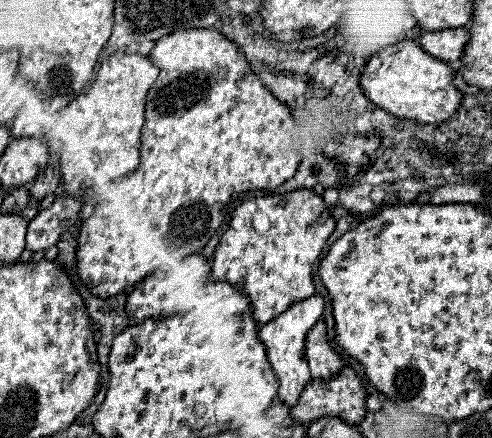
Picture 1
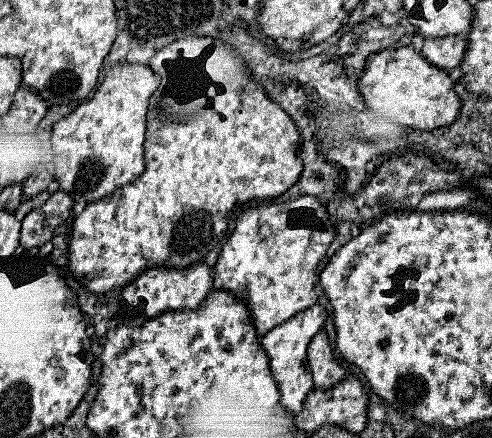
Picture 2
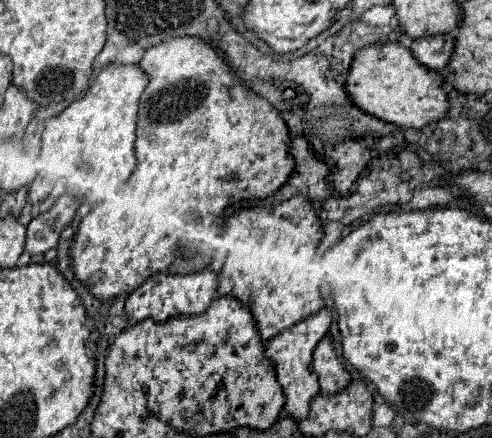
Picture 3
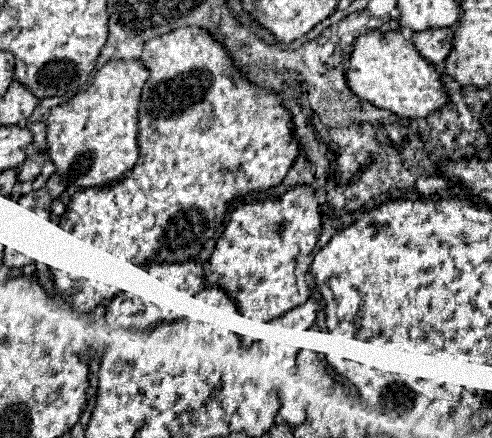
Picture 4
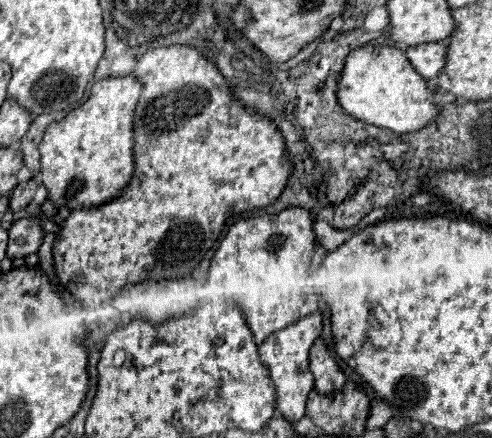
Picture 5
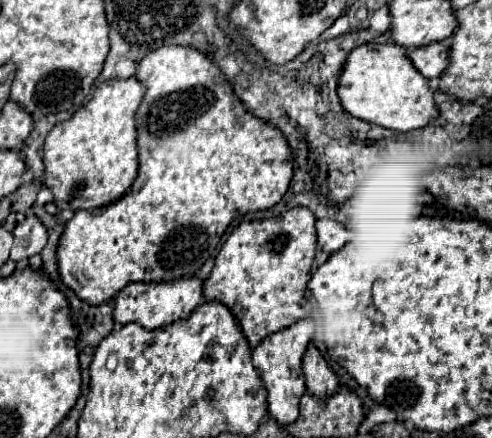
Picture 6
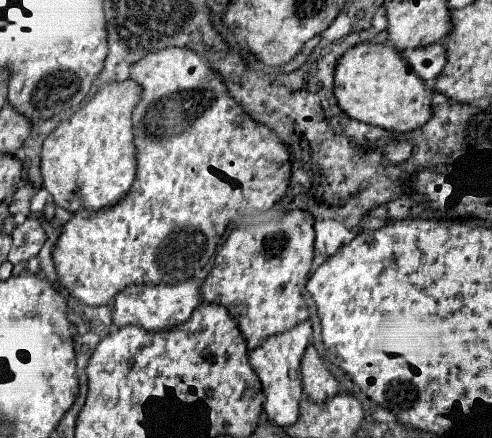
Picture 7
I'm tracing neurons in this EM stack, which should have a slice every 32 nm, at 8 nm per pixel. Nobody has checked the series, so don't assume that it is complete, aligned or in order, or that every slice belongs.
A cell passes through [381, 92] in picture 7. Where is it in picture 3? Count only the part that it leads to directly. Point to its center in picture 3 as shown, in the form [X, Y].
[386, 81]

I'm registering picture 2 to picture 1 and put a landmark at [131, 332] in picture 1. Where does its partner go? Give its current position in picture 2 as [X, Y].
[127, 326]

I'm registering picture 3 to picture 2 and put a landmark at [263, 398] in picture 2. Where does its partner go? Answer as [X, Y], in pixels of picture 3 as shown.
[270, 401]

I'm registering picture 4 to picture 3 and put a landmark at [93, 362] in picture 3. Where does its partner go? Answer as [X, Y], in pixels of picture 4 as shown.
[90, 369]

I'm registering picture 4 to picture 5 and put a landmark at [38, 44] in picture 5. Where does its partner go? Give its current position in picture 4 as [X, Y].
[40, 35]

